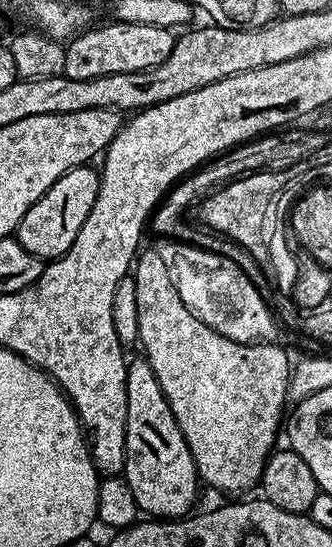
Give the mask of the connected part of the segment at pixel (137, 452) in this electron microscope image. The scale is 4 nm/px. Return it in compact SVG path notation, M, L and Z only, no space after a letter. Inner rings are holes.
M139 359L127 363L126 462L122 476L141 513L155 519L183 519L193 511L200 487L196 464L153 368L147 359Z

